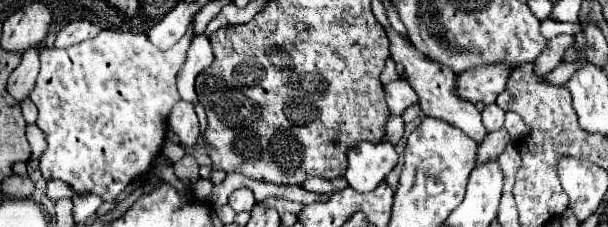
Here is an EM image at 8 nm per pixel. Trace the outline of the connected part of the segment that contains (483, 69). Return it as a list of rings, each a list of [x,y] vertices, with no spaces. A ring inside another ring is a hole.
[[[506,63],[470,67],[462,73],[456,73],[454,93],[464,101],[490,105],[506,89],[510,73],[512,67]]]

